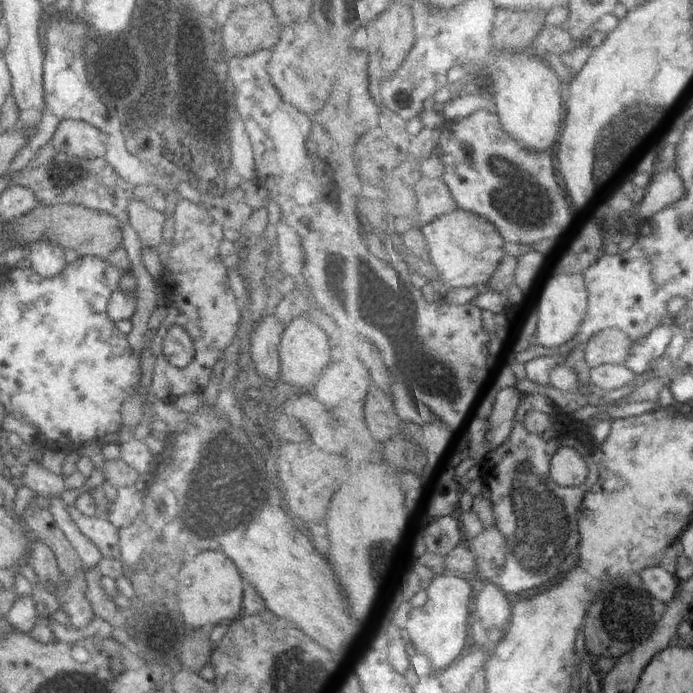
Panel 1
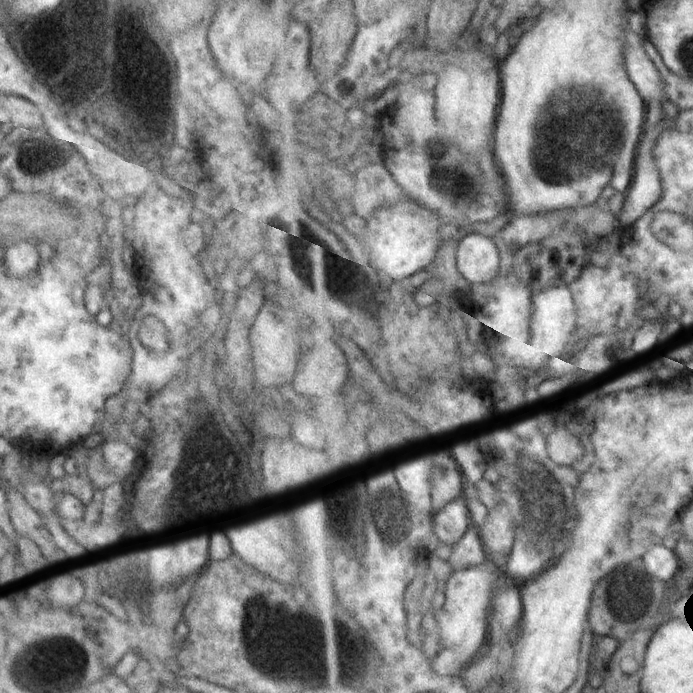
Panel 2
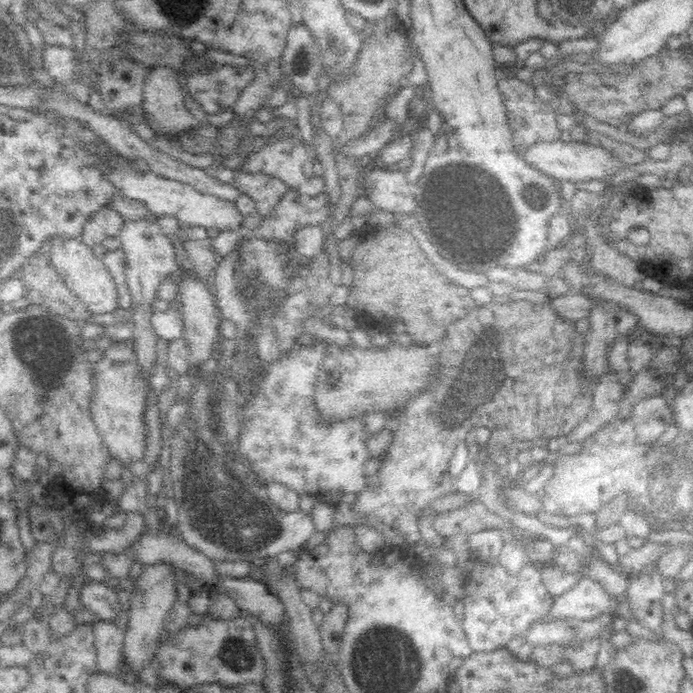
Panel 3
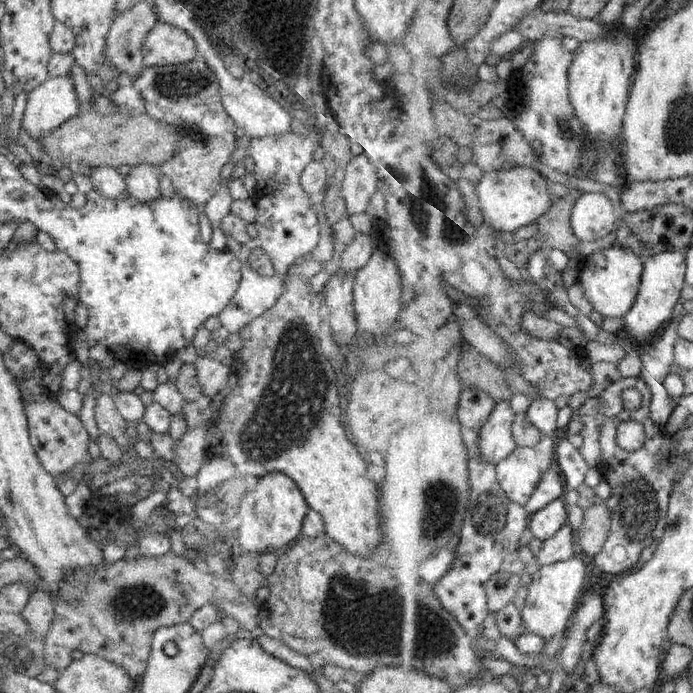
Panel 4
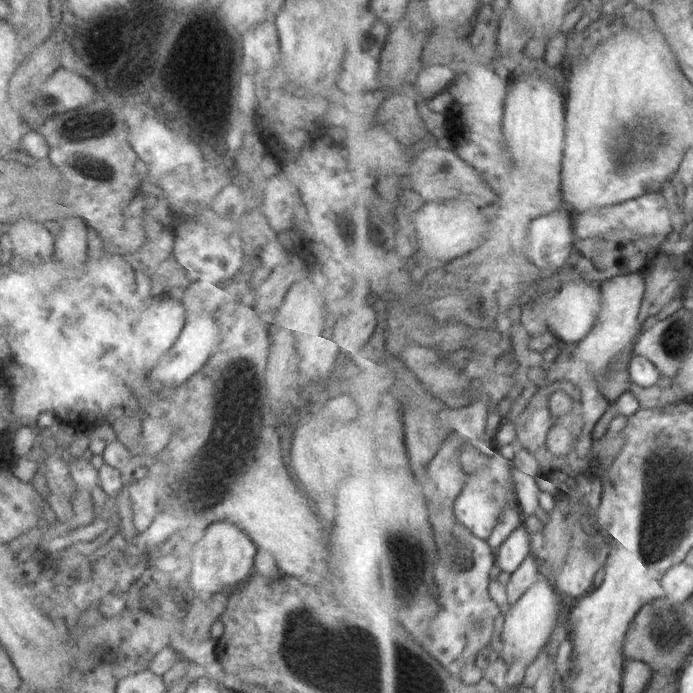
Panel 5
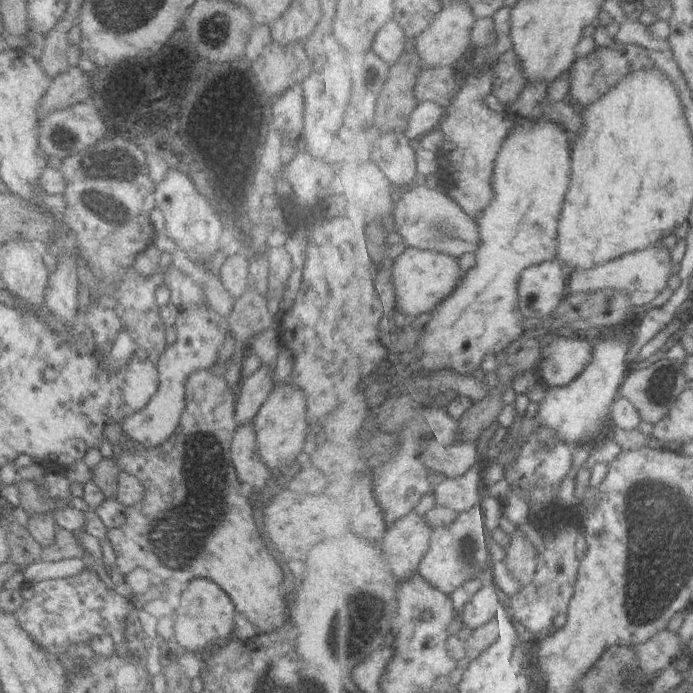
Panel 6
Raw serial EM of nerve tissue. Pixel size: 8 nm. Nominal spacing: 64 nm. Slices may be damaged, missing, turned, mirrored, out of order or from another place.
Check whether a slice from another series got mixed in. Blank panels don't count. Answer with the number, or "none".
3

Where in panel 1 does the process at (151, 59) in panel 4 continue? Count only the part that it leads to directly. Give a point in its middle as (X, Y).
(78, 138)

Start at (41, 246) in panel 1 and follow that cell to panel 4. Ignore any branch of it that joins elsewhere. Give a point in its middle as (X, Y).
(143, 182)

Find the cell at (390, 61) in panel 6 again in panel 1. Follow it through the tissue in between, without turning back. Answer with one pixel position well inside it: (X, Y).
(377, 2)

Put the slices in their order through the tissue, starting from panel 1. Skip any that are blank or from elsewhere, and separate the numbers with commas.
1, 2, 4, 5, 6

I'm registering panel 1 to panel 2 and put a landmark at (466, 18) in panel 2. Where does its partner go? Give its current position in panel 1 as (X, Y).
(529, 38)

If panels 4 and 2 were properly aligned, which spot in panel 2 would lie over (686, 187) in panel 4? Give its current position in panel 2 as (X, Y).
(569, 218)

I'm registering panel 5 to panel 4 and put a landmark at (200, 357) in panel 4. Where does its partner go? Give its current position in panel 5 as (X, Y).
(146, 413)

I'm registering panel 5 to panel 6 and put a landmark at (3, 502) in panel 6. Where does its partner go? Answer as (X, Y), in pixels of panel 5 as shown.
(22, 468)

